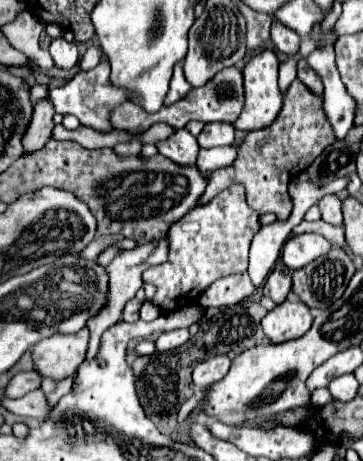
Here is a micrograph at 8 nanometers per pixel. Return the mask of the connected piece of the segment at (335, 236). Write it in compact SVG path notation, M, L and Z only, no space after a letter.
M302 220L302 222L292 230L292 234L304 234L304 232L322 234L322 236L326 236L334 246L346 248L346 238L344 238L344 228L342 228L342 226L324 224L324 220L318 220L318 222L306 222L306 220Z

